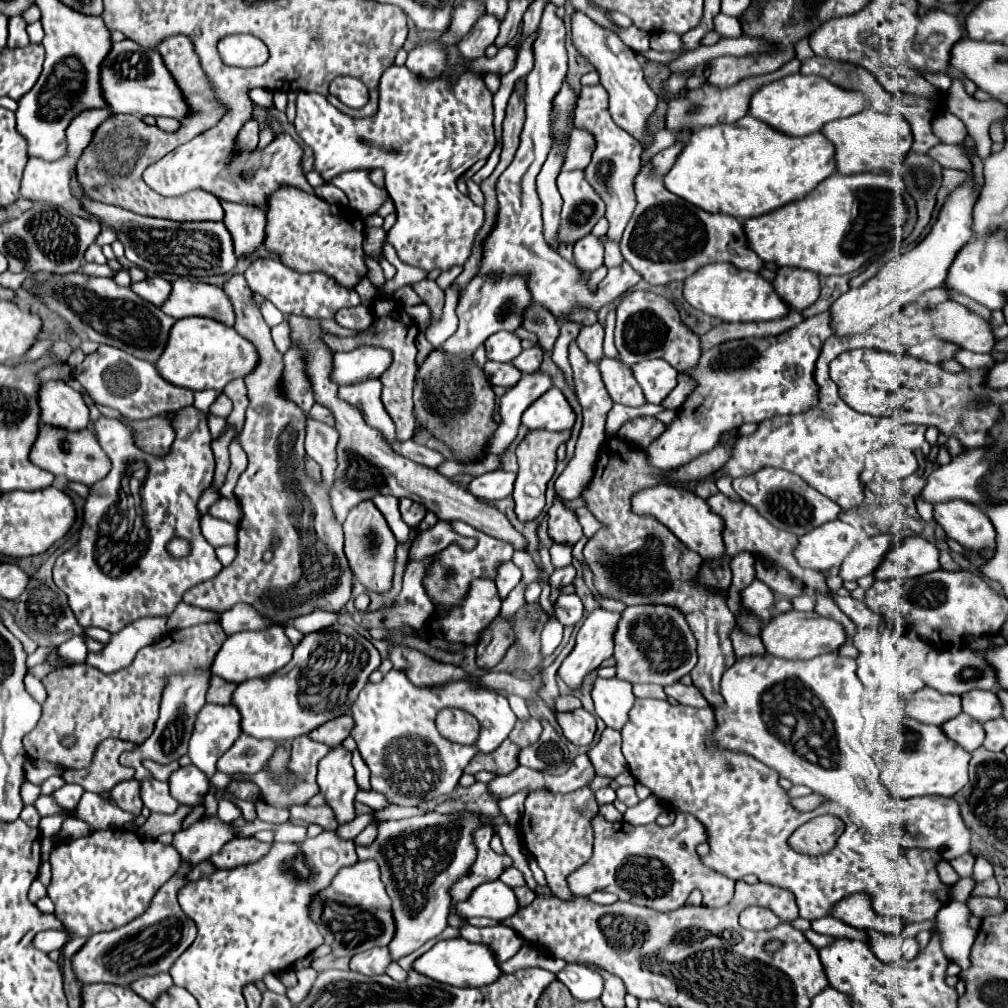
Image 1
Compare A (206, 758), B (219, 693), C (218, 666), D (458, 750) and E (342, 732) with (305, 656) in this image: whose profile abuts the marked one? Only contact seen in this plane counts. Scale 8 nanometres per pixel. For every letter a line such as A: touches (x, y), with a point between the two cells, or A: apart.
A: touches (240, 715)
B: touches (232, 693)
C: touches (272, 673)
D: touches (357, 696)
E: touches (328, 721)

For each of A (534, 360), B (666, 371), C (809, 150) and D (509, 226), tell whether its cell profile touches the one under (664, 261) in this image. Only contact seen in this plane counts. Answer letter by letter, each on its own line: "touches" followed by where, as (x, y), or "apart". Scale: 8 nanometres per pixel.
A: apart
B: apart
C: touches (696, 205)
D: touches (633, 268)

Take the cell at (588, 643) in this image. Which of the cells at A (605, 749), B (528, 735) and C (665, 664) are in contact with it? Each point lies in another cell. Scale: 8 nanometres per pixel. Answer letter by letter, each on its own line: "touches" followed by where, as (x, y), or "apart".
A: apart
B: apart
C: touches (613, 635)

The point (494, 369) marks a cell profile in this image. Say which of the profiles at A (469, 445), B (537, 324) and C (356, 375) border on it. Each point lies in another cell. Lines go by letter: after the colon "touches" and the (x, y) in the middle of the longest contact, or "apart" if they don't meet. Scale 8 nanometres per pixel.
A: touches (487, 377)
B: apart
C: apart

